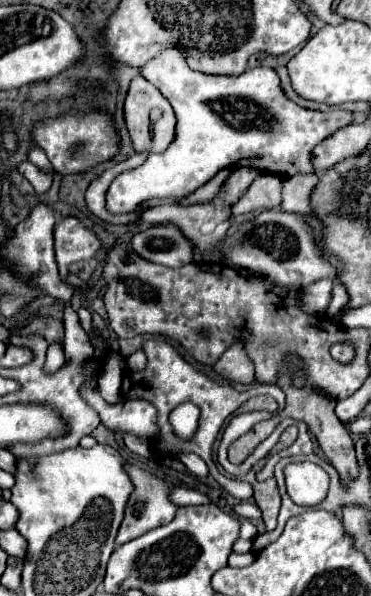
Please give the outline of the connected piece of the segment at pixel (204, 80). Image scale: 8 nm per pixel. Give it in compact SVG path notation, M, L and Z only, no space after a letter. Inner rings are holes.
M177 47L163 49L157 57L141 67L141 75L153 83L165 99L171 103L177 115L177 135L175 141L163 153L149 153L145 163L119 173L107 189L107 211L115 215L131 213L139 205L149 199L165 199L165 197L185 197L209 181L219 169L225 167L251 167L261 173L273 173L283 179L293 175L311 175L315 167L311 163L313 149L331 137L341 127L347 127L353 119L351 111L313 111L297 105L291 101L283 89L279 75L271 67L257 67L247 69L243 75L237 77L221 77L221 75L205 75L195 73L187 67L185 55Z

